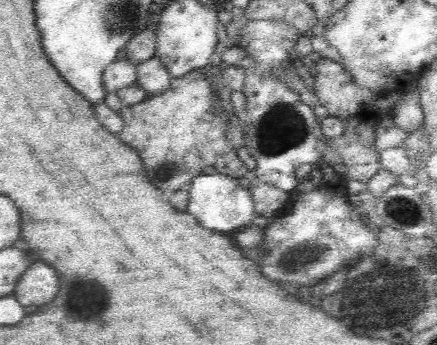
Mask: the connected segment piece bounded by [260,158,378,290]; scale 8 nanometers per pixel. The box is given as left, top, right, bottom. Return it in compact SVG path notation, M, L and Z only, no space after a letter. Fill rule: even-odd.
M323 158L314 164L304 178L299 179L294 190L289 193L286 206L265 226L265 240L260 250L266 250L266 258L260 264L262 264L262 272L270 280L300 284L302 290L306 290L304 286L315 285L310 282L320 282L335 272L349 268L360 256L372 252L376 247L377 236L370 231L368 219L357 215L355 210L352 210L353 207L348 200L347 181L340 173L334 171L332 164Z

